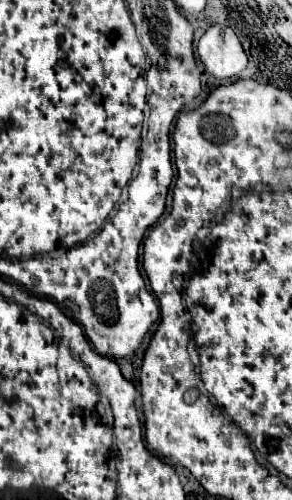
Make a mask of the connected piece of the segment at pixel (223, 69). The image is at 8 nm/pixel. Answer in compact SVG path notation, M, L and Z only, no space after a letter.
M210 25L198 41L198 57L204 69L222 81L234 81L246 69L248 57L236 33L226 25Z

